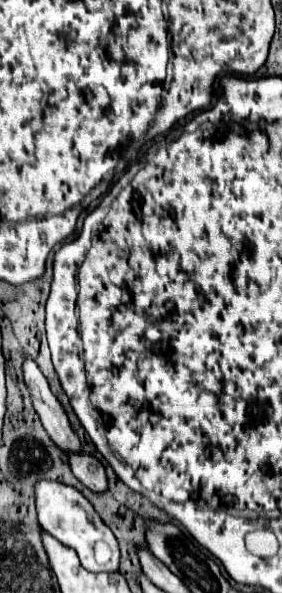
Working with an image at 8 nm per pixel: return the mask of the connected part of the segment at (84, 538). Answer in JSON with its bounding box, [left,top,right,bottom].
[35,480,119,572]

